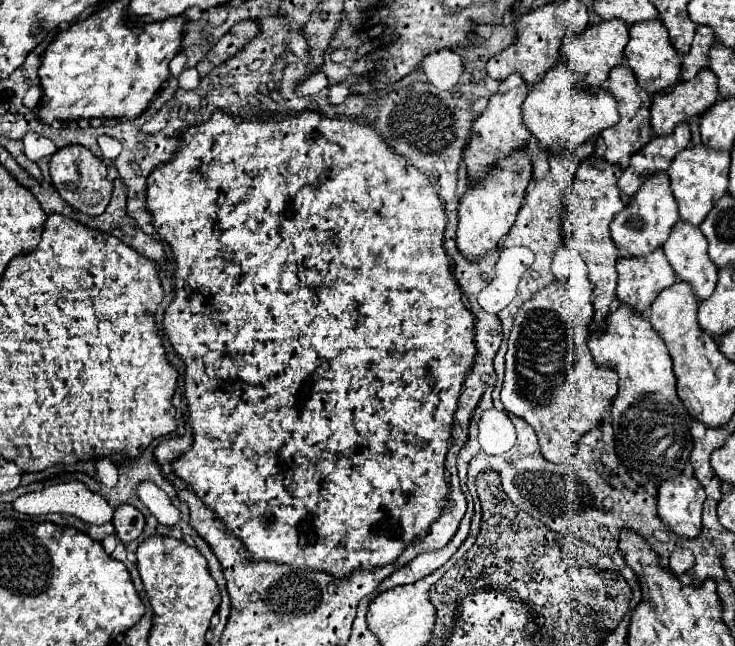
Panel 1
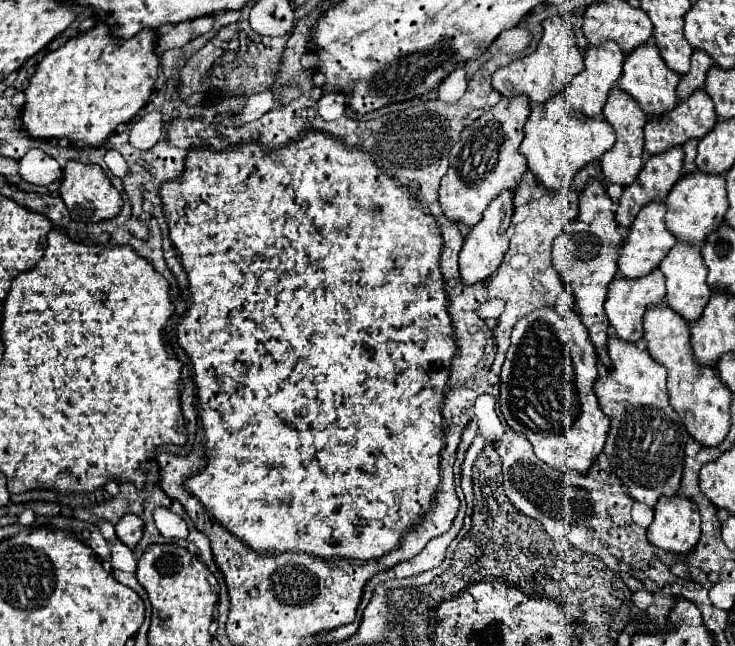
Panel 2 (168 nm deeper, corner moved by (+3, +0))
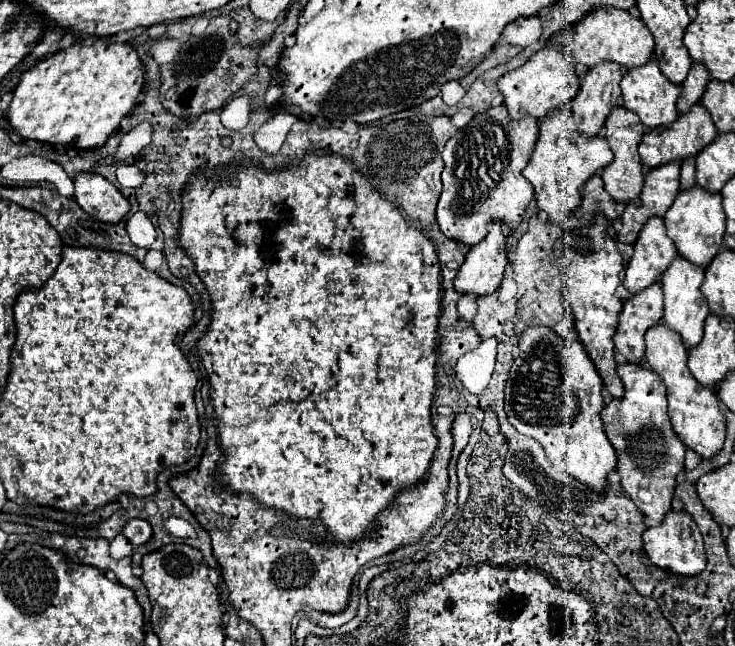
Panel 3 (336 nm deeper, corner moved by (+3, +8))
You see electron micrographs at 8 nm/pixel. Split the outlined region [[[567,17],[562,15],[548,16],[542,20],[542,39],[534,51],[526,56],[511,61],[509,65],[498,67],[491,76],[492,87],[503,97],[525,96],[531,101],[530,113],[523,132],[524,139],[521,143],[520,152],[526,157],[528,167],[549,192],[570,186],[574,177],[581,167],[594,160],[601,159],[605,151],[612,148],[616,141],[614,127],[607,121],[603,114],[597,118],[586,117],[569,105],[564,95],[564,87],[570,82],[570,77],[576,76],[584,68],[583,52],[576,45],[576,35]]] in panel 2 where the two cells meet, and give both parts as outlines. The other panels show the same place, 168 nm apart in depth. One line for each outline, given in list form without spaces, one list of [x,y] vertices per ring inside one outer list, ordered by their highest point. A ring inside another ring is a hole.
[[[548,16],[542,20],[542,39],[534,51],[511,61],[509,65],[498,67],[491,76],[492,87],[503,97],[525,96],[531,104],[544,103],[549,97],[564,91],[570,77],[576,76],[584,68],[583,52],[576,45],[576,35],[567,17]]]
[[[563,92],[549,97],[544,103],[531,104],[523,132],[520,152],[526,157],[530,171],[549,192],[570,186],[581,167],[601,159],[616,141],[614,127],[603,114],[597,118],[586,117],[569,105]]]

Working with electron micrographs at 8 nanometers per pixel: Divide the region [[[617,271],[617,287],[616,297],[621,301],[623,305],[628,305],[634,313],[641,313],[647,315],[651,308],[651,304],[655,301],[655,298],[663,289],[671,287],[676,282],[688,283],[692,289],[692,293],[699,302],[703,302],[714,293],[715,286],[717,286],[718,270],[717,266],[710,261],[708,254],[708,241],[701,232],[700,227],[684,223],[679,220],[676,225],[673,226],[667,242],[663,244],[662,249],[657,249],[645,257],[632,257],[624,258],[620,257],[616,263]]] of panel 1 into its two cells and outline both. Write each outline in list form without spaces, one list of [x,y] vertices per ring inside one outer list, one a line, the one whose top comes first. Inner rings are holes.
[[[679,220],[673,226],[667,242],[663,244],[662,251],[667,261],[669,261],[669,265],[673,268],[673,272],[676,273],[676,280],[688,283],[699,302],[711,297],[715,286],[717,286],[718,270],[717,266],[710,261],[708,241],[701,232],[700,227]]]
[[[657,249],[645,257],[620,257],[616,263],[617,287],[616,297],[623,305],[628,305],[634,313],[647,315],[651,304],[663,289],[676,284],[676,273],[669,265],[669,261],[663,254],[662,249]]]

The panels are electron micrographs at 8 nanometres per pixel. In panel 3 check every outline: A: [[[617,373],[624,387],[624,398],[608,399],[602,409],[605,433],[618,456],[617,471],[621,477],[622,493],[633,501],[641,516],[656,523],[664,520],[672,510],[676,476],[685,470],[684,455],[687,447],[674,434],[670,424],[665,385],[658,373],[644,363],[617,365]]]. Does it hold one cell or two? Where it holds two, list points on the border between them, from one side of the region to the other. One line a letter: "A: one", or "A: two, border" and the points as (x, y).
A: one

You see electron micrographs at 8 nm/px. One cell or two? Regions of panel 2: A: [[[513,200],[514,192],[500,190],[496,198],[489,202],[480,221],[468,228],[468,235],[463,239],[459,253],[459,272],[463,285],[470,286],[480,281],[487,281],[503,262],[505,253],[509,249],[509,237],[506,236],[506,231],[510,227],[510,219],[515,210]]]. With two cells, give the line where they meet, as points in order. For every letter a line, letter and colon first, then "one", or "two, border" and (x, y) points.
A: one

